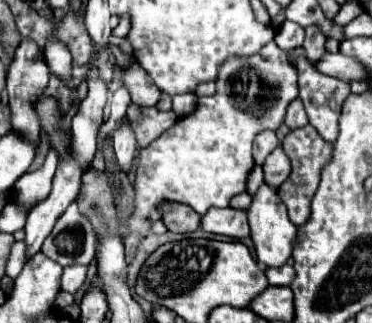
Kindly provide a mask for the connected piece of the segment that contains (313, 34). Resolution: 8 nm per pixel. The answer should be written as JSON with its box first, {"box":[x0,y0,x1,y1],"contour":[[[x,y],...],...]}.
{"box":[304,25,326,63],"contour":[[[310,25],[310,27],[306,27],[306,39],[304,39],[304,49],[306,49],[306,59],[310,61],[310,63],[314,63],[314,61],[318,61],[322,55],[324,55],[324,43],[326,43],[326,37],[324,37],[324,33],[316,27],[316,25]]]}

